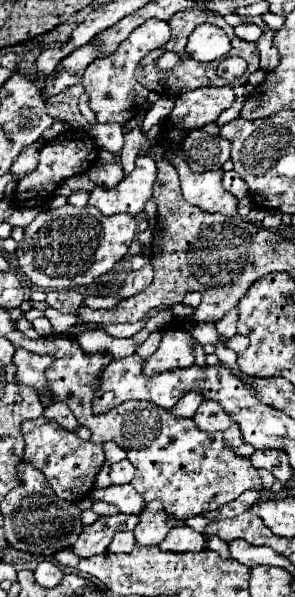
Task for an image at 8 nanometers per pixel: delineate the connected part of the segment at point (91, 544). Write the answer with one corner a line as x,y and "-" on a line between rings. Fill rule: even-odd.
112,515
100,517
92,525
84,525
78,541
70,547
78,557
90,557
108,549
112,535
118,531
132,531
138,525
138,515

